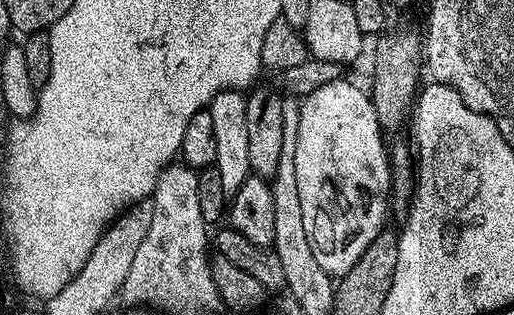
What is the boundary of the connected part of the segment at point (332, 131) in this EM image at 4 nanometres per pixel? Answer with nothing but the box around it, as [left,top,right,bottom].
[294,78,392,278]

